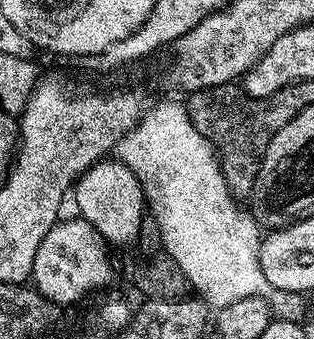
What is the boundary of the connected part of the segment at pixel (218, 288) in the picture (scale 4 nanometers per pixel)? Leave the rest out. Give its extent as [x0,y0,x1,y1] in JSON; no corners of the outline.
[117,101,289,308]

